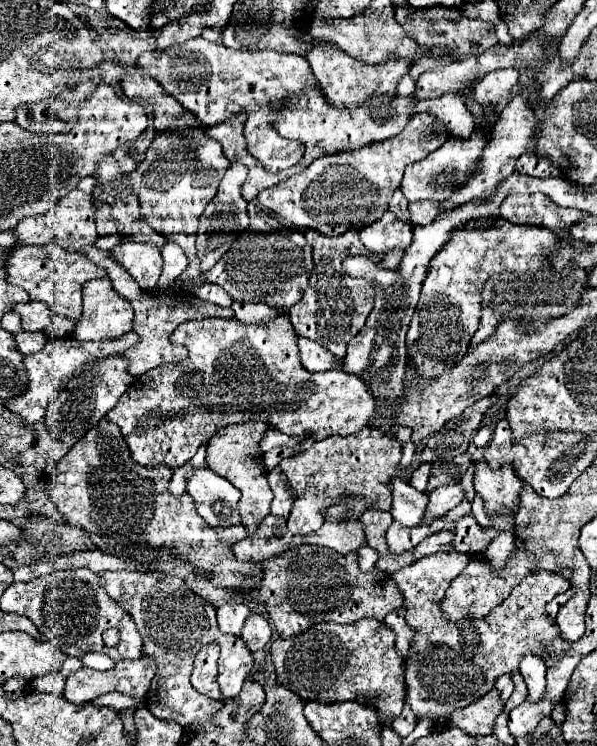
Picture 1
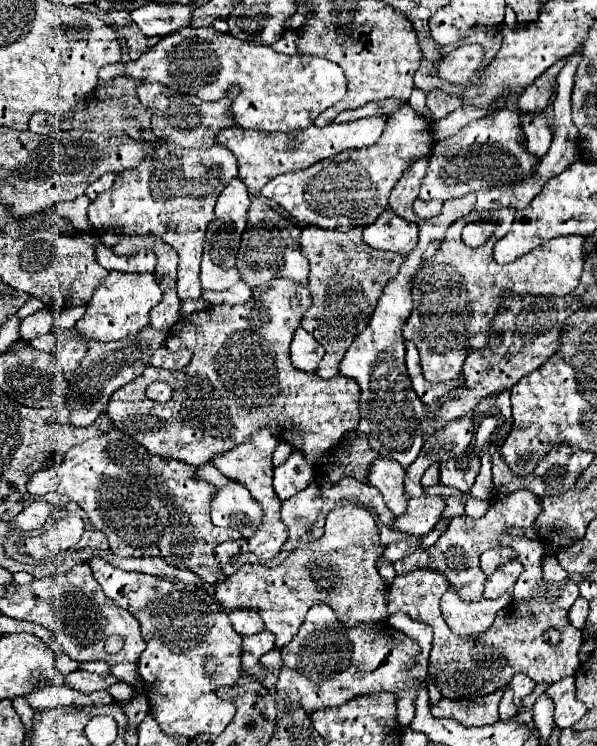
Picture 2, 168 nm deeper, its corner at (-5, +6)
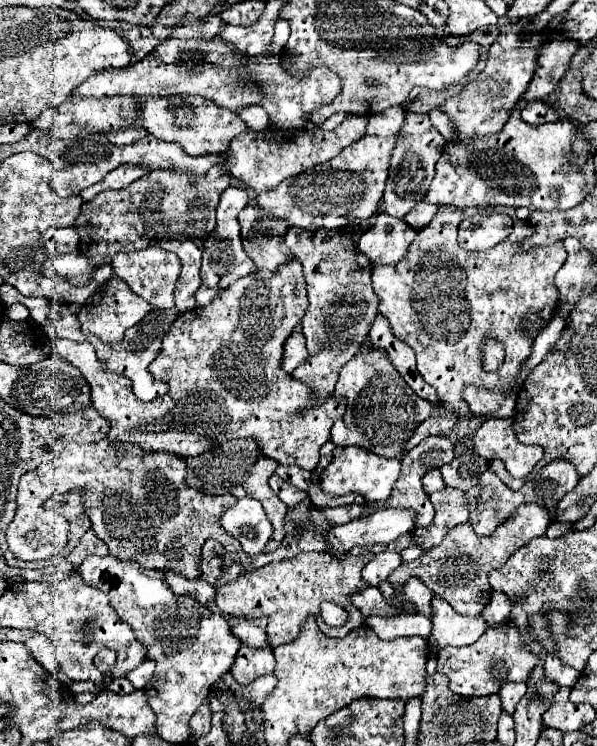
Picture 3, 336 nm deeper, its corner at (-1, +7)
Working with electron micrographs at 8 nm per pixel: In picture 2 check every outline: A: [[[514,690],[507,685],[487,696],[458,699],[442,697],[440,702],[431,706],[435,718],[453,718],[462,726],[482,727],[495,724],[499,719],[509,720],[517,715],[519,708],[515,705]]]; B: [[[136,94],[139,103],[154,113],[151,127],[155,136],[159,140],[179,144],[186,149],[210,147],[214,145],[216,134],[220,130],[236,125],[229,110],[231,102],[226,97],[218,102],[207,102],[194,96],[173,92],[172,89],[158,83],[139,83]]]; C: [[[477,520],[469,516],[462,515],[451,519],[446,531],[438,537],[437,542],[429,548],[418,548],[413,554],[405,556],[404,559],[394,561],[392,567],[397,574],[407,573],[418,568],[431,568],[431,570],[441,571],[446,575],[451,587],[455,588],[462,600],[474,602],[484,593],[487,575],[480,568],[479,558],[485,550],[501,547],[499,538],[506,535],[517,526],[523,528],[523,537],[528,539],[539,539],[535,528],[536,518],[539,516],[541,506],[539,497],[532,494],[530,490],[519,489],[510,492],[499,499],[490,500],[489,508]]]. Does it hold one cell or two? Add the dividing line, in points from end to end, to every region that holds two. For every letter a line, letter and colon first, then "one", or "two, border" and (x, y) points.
A: two, border (503, 689), (498, 703), (499, 718)
B: one
C: one

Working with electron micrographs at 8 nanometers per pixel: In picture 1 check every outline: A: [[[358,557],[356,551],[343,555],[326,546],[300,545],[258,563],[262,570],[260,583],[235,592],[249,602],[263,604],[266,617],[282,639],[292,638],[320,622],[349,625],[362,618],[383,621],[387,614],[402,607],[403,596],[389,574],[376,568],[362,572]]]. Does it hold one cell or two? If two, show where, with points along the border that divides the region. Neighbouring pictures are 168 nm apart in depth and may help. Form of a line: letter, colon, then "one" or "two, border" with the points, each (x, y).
A: one

